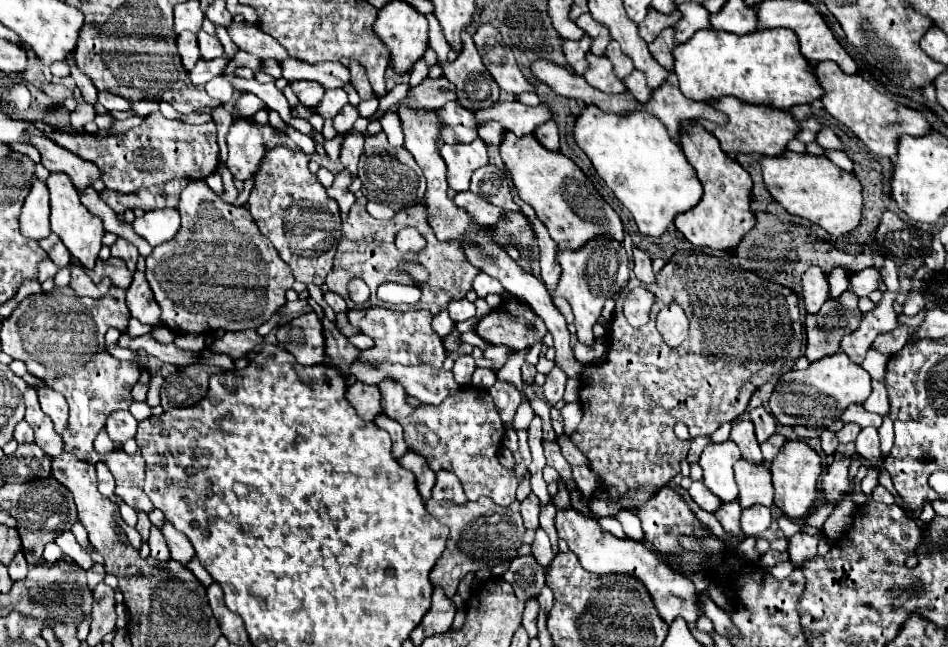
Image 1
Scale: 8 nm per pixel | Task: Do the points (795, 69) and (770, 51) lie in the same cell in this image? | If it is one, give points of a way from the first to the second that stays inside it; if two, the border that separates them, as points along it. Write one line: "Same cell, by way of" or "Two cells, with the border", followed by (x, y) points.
Same cell, by way of (780, 63)

